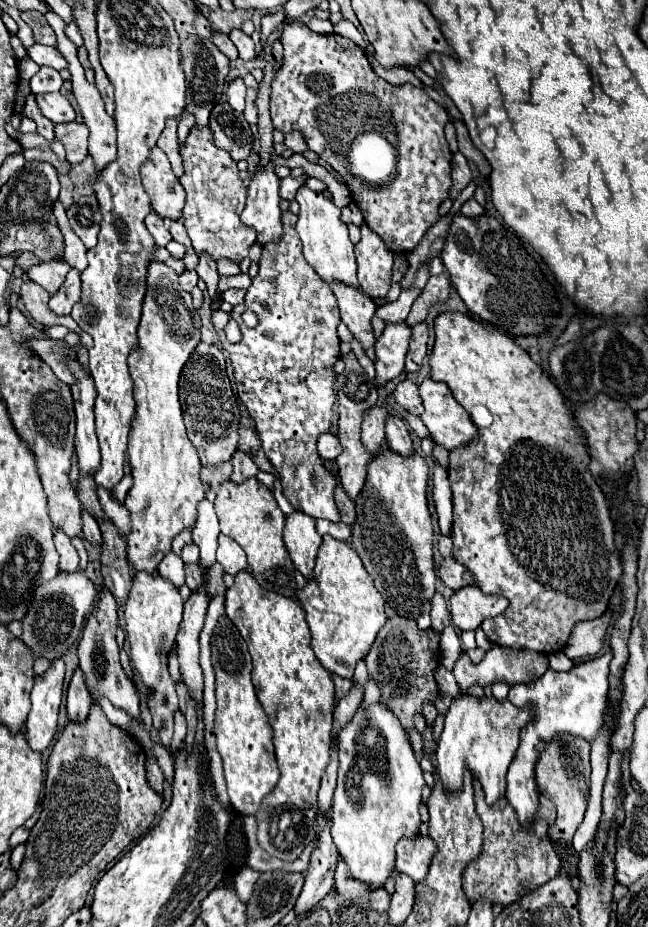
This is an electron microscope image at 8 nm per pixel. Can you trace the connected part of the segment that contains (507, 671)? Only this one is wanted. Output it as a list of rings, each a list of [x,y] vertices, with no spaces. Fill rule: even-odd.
[[[492,647],[486,655],[484,655],[484,661],[474,665],[470,661],[470,657],[466,653],[462,653],[454,665],[454,677],[460,685],[460,693],[466,693],[466,689],[472,685],[472,683],[480,683],[482,687],[488,685],[492,686],[494,681],[508,681],[510,685],[514,683],[528,683],[528,681],[534,681],[538,679],[540,675],[544,675],[544,671],[548,669],[548,655],[540,655],[536,651],[512,651],[512,647]]]

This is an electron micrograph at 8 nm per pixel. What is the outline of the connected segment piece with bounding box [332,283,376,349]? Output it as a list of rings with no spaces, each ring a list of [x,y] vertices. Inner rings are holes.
[[[336,283],[332,291],[338,299],[342,321],[348,325],[354,337],[360,339],[364,349],[372,347],[374,345],[372,317],[376,311],[374,301],[364,291],[356,291],[356,287],[344,287],[344,283]]]

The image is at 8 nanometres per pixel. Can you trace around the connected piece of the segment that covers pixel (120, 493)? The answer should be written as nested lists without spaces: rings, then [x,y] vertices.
[[[124,475],[122,481],[120,481],[120,483],[114,487],[114,491],[112,491],[114,499],[116,499],[116,501],[124,501],[130,487],[132,487],[132,477],[130,477],[130,475]]]

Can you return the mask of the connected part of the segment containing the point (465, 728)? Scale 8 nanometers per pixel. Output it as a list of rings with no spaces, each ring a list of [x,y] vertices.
[[[462,695],[456,697],[446,713],[446,723],[444,723],[444,731],[442,737],[438,741],[438,751],[436,751],[436,759],[438,759],[438,771],[440,771],[440,779],[444,783],[444,787],[448,791],[458,791],[462,787],[462,775],[464,769],[470,769],[472,775],[482,783],[482,789],[486,793],[486,801],[488,805],[492,805],[498,797],[504,795],[506,791],[506,773],[508,773],[508,765],[518,749],[518,735],[522,725],[526,725],[528,721],[532,721],[532,707],[516,707],[512,705],[508,699],[498,701],[494,695],[484,695],[482,699],[476,699],[472,695]]]

